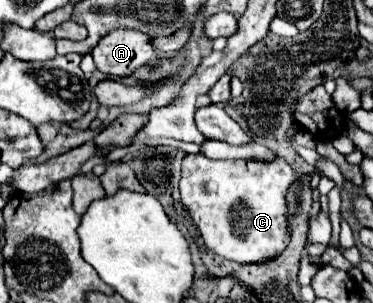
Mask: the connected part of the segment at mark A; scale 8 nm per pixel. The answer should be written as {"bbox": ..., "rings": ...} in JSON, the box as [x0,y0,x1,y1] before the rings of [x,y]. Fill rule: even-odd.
{"bbox":[91,30,157,78],"rings":[[[113,30],[109,36],[101,38],[91,52],[99,72],[125,78],[145,66],[149,60],[157,58],[153,50],[153,40],[139,36],[133,30]]]}

